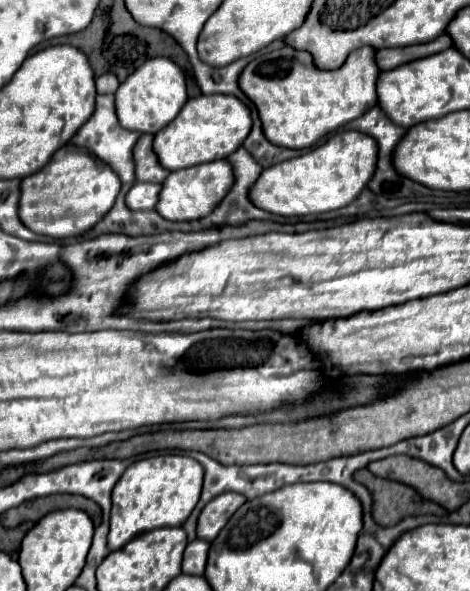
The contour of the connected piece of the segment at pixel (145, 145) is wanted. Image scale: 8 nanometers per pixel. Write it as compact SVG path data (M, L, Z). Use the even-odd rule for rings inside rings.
M141 135L135 149L133 149L133 159L135 159L135 179L137 181L149 181L149 183L163 183L169 171L165 171L157 155L153 153L153 135Z

